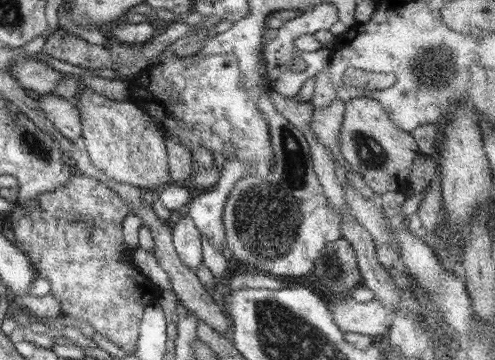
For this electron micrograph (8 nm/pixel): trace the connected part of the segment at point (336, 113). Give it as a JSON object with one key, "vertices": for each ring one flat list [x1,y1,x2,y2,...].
{"vertices":[[334,99,328,107,314,109,312,120,310,120,310,129,316,135,316,139,334,155,338,165,349,169,349,163,340,154,340,142,338,142,343,115,344,102,340,99]]}

